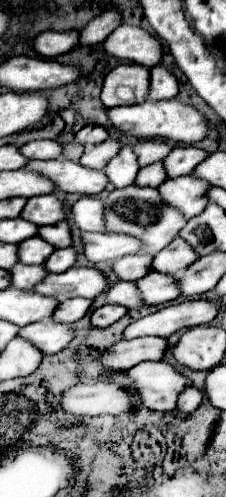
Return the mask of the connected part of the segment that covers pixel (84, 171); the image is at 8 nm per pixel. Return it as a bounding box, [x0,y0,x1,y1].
[28,142,108,195]

